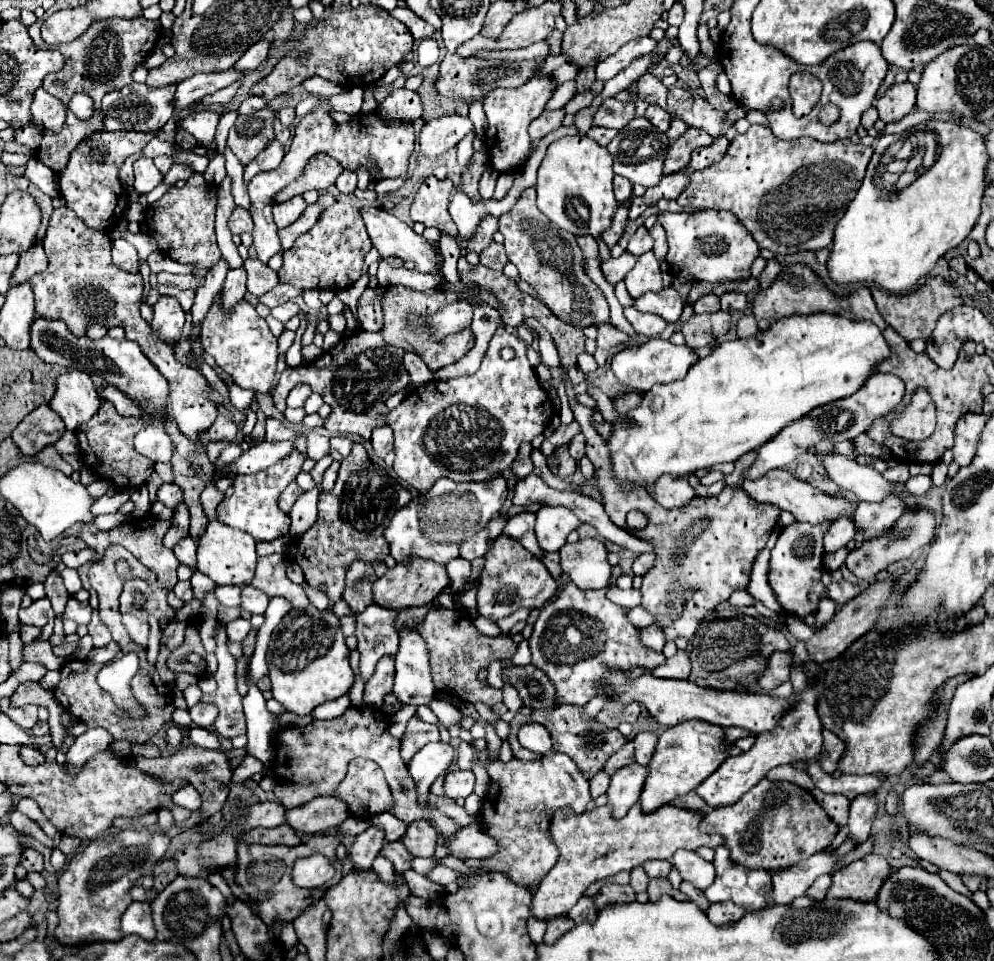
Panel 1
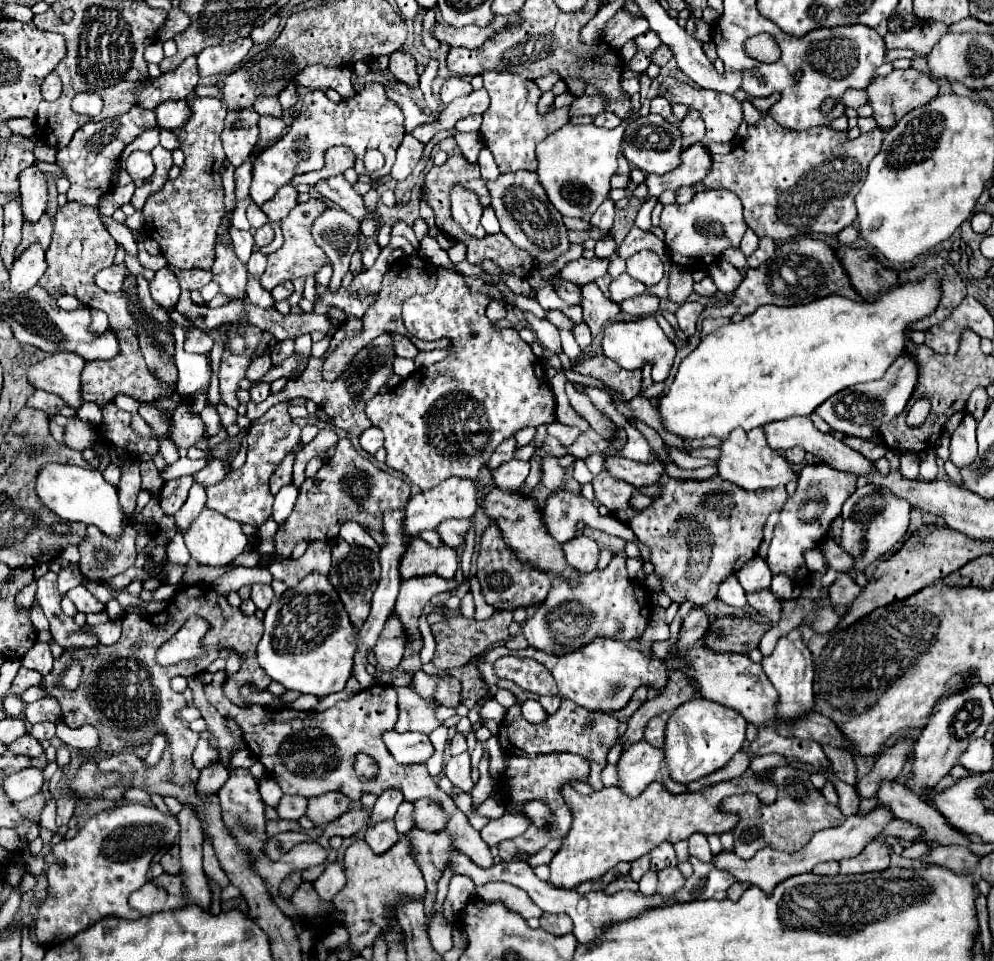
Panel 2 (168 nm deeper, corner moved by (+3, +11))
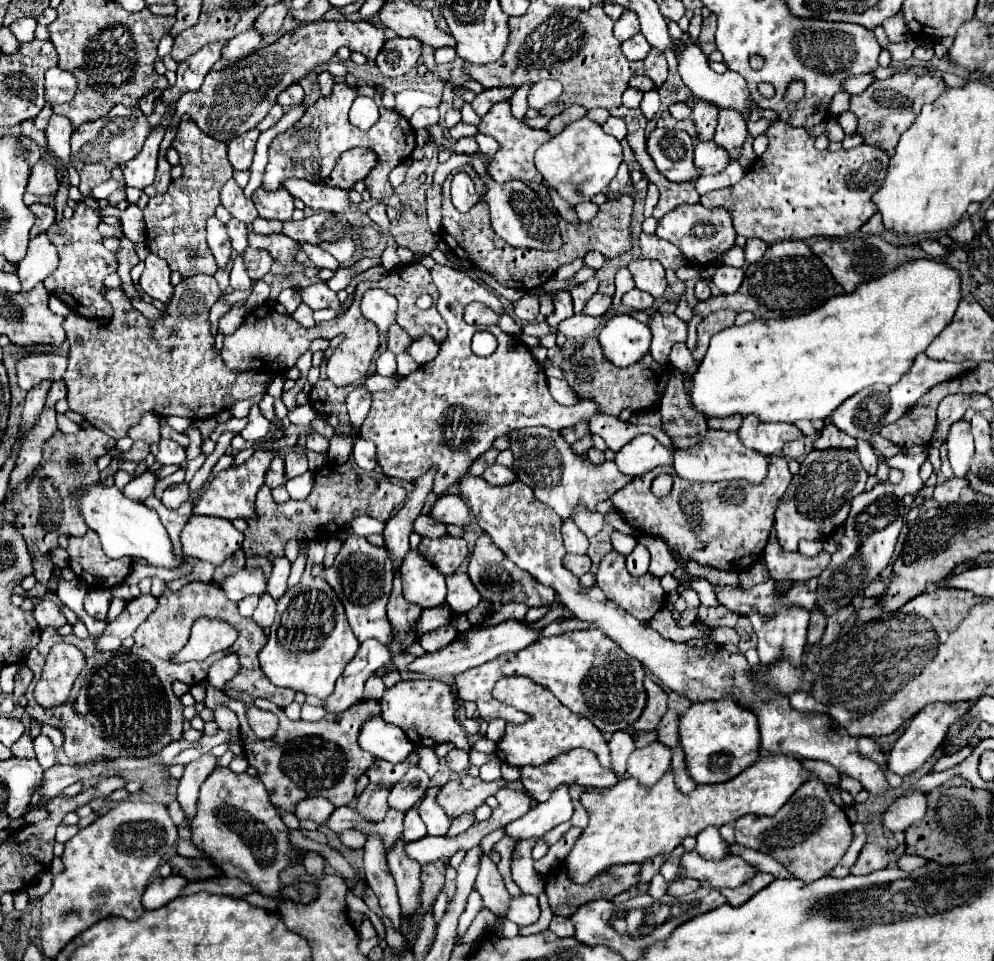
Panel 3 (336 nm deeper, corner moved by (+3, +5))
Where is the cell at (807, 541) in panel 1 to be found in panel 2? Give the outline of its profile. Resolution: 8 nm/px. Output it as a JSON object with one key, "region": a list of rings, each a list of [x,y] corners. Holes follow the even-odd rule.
{"region":[[[815,463],[815,465],[803,465],[797,481],[797,491],[785,507],[781,509],[781,519],[775,525],[775,533],[769,545],[769,569],[777,573],[785,573],[793,583],[805,585],[809,581],[809,571],[805,567],[803,553],[807,549],[817,547],[827,535],[833,519],[841,515],[841,507],[847,501],[847,497],[855,491],[857,477],[853,473],[843,473],[837,469],[831,469],[827,463]]]}

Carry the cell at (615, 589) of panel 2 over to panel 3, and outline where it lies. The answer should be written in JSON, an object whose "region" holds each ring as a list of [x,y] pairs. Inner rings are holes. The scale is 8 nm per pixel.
{"region":[[[611,551],[601,559],[601,565],[597,569],[597,585],[613,603],[621,605],[627,613],[631,613],[635,619],[643,623],[647,623],[665,603],[665,591],[661,589],[659,579],[649,573],[643,577],[633,577],[625,567],[625,557],[619,555],[617,551]]]}

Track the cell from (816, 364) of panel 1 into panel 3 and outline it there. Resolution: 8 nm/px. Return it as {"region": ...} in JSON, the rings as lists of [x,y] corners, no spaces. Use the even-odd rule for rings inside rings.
{"region":[[[919,259],[915,263],[909,263],[907,267],[897,267],[891,275],[883,275],[879,279],[873,279],[871,283],[861,283],[853,293],[843,293],[839,297],[831,297],[825,305],[821,305],[819,309],[815,309],[811,313],[797,315],[797,317],[785,317],[785,319],[759,317],[759,319],[749,321],[743,327],[733,325],[733,327],[723,329],[711,337],[711,343],[709,343],[705,357],[699,363],[695,375],[691,377],[691,385],[687,389],[691,409],[695,409],[705,419],[711,419],[711,417],[723,419],[723,417],[735,417],[735,415],[739,415],[741,419],[745,419],[747,415],[755,415],[759,421],[787,421],[787,423],[795,423],[801,419],[809,419],[809,421],[827,419],[831,415],[831,411],[835,411],[835,407],[839,407],[847,397],[855,395],[857,391],[861,391],[869,385],[875,385],[875,383],[885,383],[885,385],[897,383],[903,377],[903,373],[911,367],[915,355],[923,353],[927,349],[927,345],[951,323],[957,305],[959,305],[959,273],[955,269],[939,263],[939,261]]]}

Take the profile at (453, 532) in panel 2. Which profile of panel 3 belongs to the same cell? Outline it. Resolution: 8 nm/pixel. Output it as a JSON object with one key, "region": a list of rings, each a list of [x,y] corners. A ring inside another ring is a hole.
{"region":[[[419,515],[419,519],[415,521],[415,533],[429,539],[441,539],[447,537],[447,525],[431,519],[429,515]]]}

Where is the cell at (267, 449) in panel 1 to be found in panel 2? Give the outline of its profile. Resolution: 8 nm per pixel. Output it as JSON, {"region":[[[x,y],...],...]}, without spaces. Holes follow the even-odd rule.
{"region":[[[181,457],[177,463],[167,465],[163,471],[159,471],[159,477],[163,481],[169,481],[169,479],[175,479],[175,477],[181,477],[181,475],[193,475],[193,473],[201,471],[203,467],[205,467],[205,461],[203,459],[191,461],[189,457]]]}

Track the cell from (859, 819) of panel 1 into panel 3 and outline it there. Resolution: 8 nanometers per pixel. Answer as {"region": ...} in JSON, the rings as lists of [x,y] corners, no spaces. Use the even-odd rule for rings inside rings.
{"region":[[[933,703],[933,705],[927,705],[925,709],[921,709],[921,711],[913,717],[913,721],[911,721],[911,725],[905,729],[905,733],[903,733],[903,735],[897,739],[897,743],[893,745],[893,749],[891,749],[889,757],[887,757],[887,771],[889,771],[889,773],[895,773],[895,775],[901,775],[901,777],[915,773],[929,757],[935,755],[935,751],[939,749],[941,741],[945,739],[947,727],[949,727],[963,711],[967,711],[969,707],[971,707],[969,703],[951,705],[951,707],[947,707],[947,705],[943,705],[943,703]]]}

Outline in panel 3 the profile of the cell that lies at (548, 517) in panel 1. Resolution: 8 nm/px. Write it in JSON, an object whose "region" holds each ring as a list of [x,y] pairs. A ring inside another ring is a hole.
{"region":[[[565,519],[561,525],[561,535],[563,535],[563,543],[565,543],[565,551],[567,553],[577,553],[577,555],[585,555],[589,541],[583,533],[579,533],[579,529],[575,527],[573,521]]]}

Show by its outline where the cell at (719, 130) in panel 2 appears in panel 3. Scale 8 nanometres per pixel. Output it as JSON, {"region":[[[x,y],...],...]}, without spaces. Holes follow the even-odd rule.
{"region":[[[719,109],[719,123],[713,141],[723,147],[731,159],[737,159],[747,137],[747,123],[735,109]]]}

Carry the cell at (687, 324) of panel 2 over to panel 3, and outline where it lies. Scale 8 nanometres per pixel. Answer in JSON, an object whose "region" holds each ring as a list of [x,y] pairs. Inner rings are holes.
{"region":[[[653,313],[649,327],[653,331],[653,343],[651,343],[653,361],[659,364],[668,363],[671,345],[677,341],[687,341],[687,323],[679,319],[675,313],[671,315]]]}

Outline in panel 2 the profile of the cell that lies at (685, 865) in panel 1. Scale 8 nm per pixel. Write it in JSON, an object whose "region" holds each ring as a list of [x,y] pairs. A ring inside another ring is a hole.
{"region":[[[693,833],[693,835],[689,837],[689,855],[697,857],[697,859],[701,859],[701,861],[705,861],[705,863],[711,861],[713,853],[711,853],[711,849],[709,849],[707,835],[703,835],[703,833]]]}

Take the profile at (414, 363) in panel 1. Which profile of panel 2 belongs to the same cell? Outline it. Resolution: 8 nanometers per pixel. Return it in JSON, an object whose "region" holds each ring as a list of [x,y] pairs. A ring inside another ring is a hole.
{"region":[[[395,333],[395,335],[393,335],[393,341],[395,341],[395,353],[397,353],[399,357],[415,359],[415,355],[419,353],[419,349],[417,349],[417,347],[411,343],[411,339],[405,337],[405,335]]]}

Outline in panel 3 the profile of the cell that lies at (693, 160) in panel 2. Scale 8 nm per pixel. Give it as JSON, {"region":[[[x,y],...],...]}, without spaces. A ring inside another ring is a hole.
{"region":[[[707,141],[707,143],[695,145],[693,161],[701,175],[715,175],[715,173],[723,171],[731,159],[729,159],[727,151],[723,151],[723,147],[715,145],[713,141]]]}

